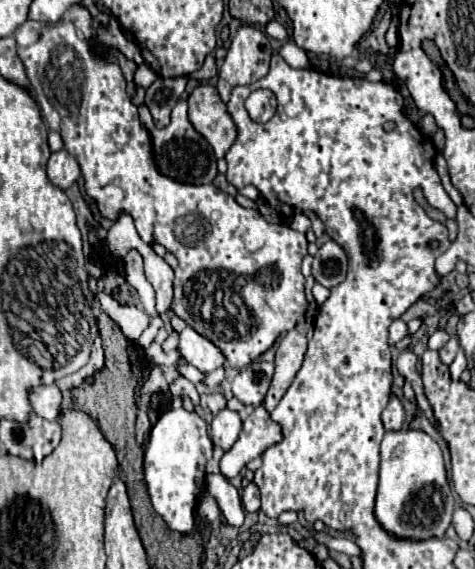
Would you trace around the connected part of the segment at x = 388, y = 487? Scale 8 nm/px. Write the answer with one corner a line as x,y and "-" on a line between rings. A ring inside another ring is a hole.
417,430
385,432
375,500
375,518
383,530
401,540
443,538
451,524
453,508
455,504
439,444
425,432

